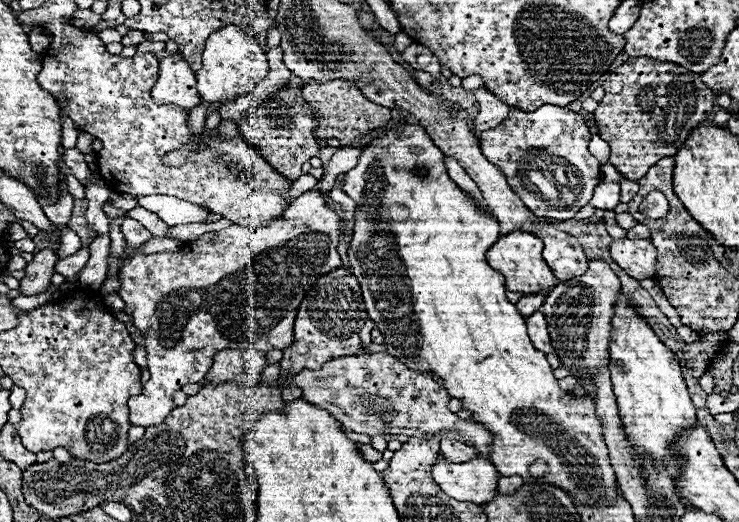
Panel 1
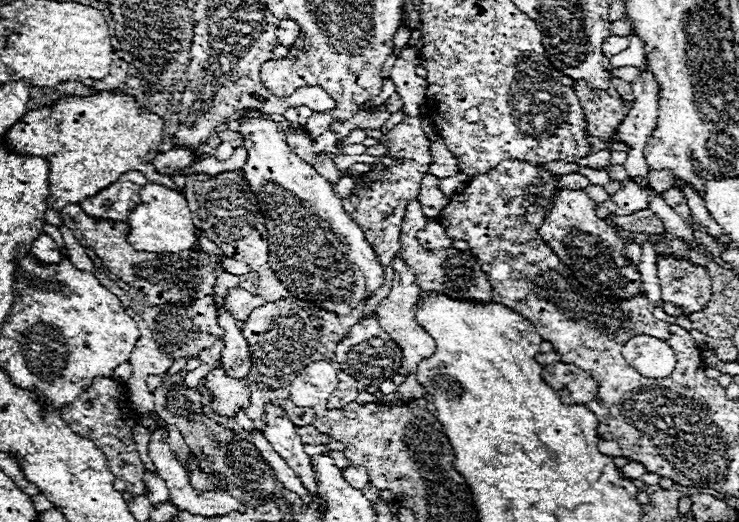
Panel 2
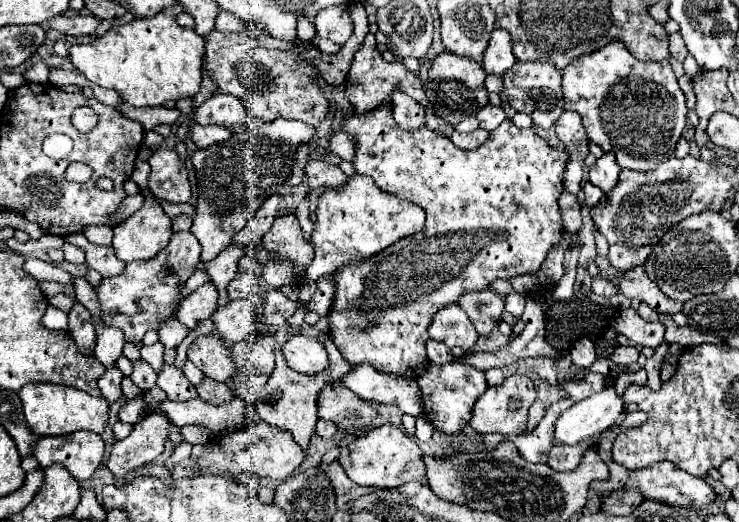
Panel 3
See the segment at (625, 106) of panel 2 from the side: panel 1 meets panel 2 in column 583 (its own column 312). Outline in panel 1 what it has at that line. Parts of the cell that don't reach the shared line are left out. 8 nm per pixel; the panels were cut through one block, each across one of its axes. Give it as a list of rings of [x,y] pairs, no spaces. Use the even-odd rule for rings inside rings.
[[[310,82],[304,86],[304,98],[308,98],[316,114],[320,114],[320,130],[316,130],[316,136],[342,136],[342,144],[354,144],[368,130],[384,126],[384,118],[390,118],[388,108],[372,104],[356,86],[352,86],[352,82]]]

